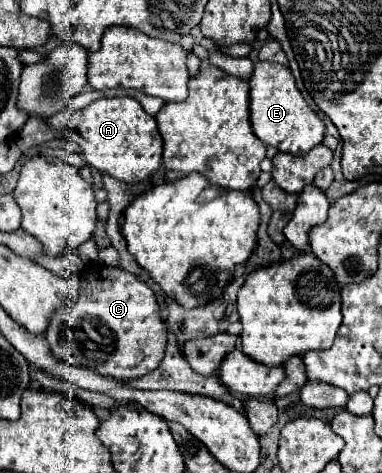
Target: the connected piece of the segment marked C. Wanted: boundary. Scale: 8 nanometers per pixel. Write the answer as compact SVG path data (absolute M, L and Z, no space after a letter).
M99 267L93 273L91 281L87 275L81 277L79 299L71 307L57 309L51 315L43 337L49 345L49 351L53 353L53 357L57 361L73 359L73 361L81 363L83 367L93 369L99 375L107 375L117 381L125 381L125 379L141 377L159 365L163 351L165 351L165 343L167 343L167 329L159 317L157 299L147 283L143 283L137 275L123 271L119 267Z

